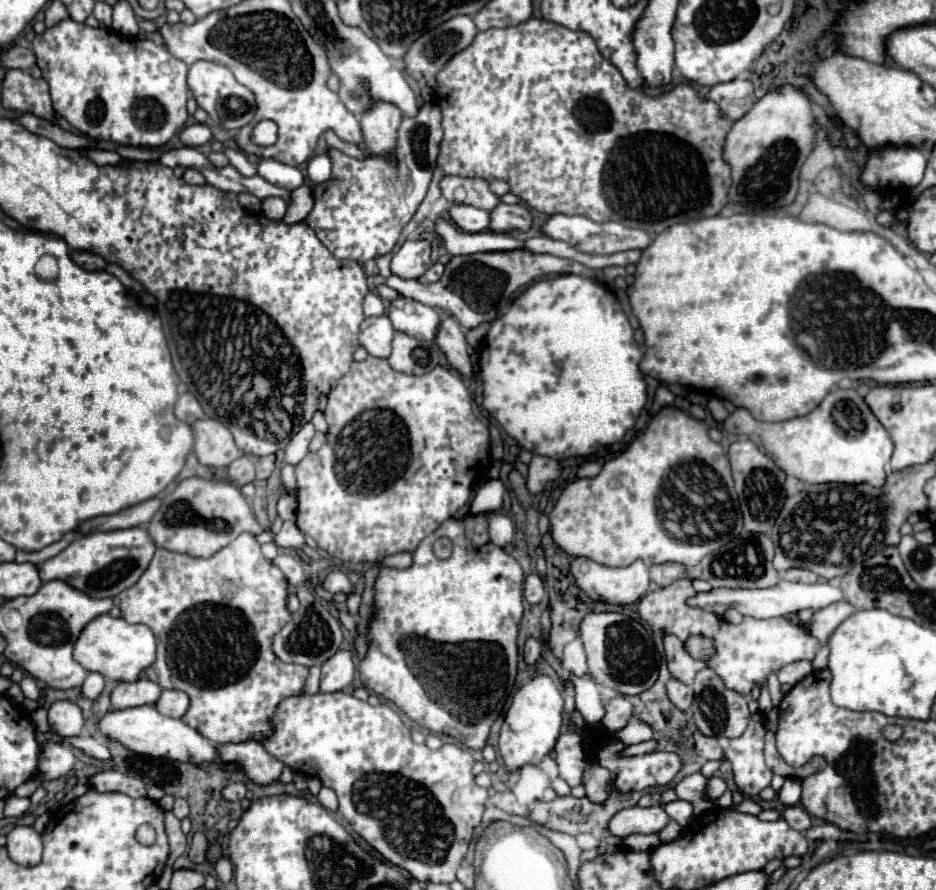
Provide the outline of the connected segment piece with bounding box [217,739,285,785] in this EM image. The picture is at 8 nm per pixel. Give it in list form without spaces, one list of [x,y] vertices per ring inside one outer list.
[[[255,739],[241,741],[239,745],[217,745],[217,753],[221,761],[239,761],[243,765],[243,773],[259,785],[275,783],[285,767],[281,761],[271,757]]]

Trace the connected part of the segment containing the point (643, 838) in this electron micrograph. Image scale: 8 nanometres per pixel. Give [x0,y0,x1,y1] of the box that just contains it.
[623,833,659,851]

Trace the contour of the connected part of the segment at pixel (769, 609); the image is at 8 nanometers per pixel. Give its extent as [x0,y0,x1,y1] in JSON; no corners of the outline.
[689,581,845,619]

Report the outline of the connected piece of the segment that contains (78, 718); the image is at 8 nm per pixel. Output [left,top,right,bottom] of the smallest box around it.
[49,701,83,737]

